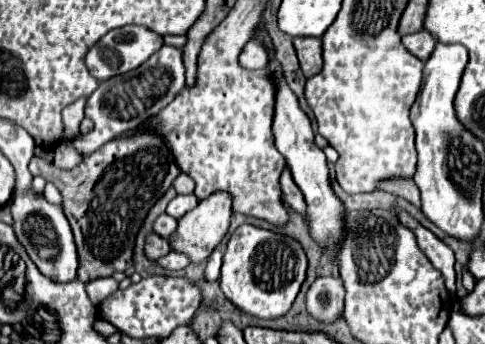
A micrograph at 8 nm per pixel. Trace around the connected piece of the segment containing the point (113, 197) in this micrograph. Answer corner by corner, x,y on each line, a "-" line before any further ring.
142,125
142,129
124,133
106,143
74,169
58,169
44,157
32,157
30,173
42,175
60,189
64,213
78,247
78,279
88,283
96,277
110,277
114,271
126,271
134,265
134,241
150,207
172,187
172,181
182,171
162,137

